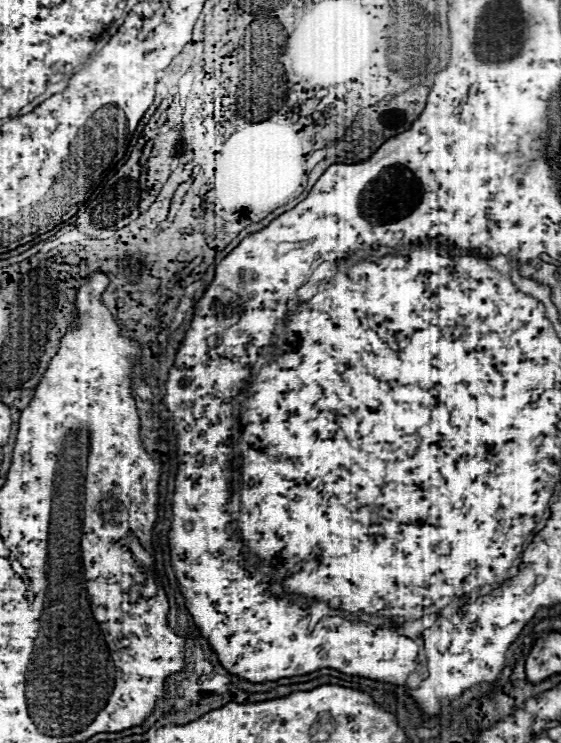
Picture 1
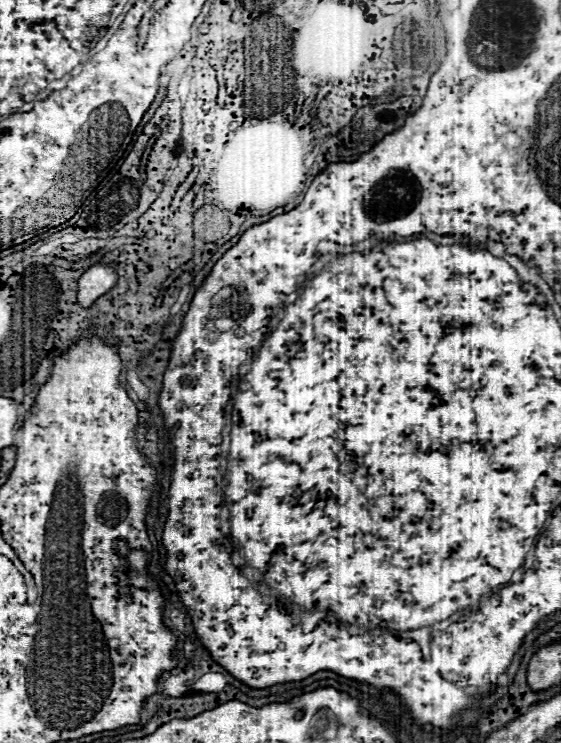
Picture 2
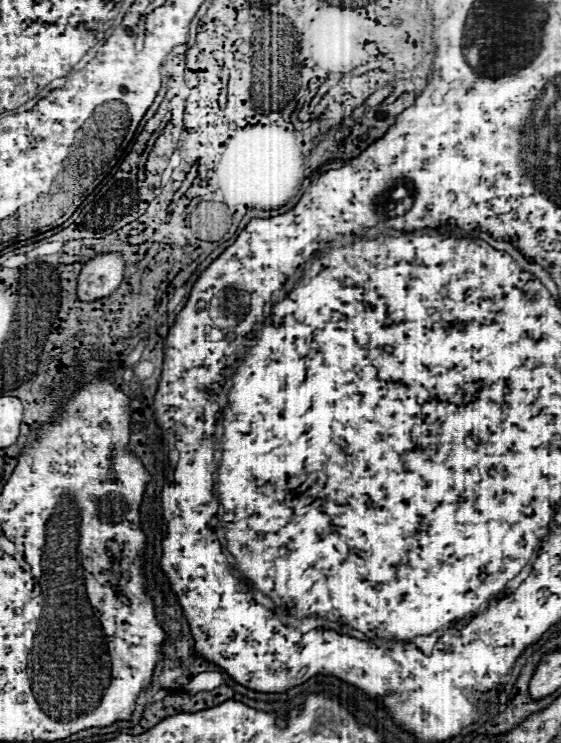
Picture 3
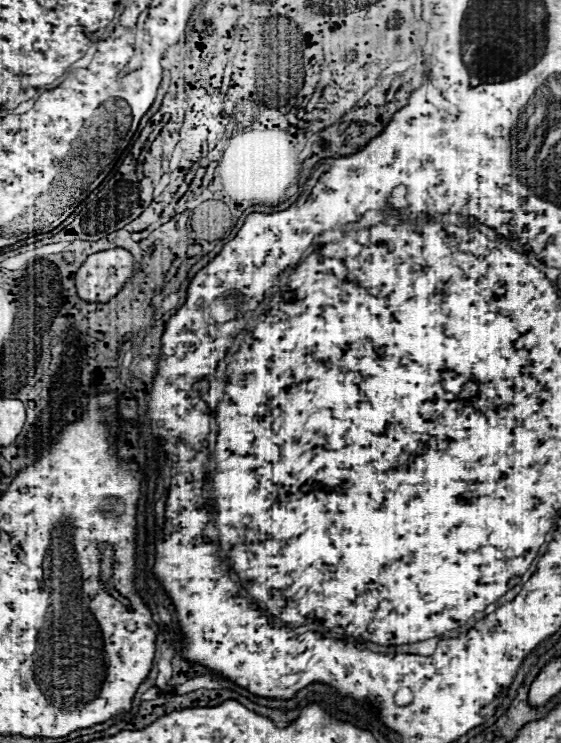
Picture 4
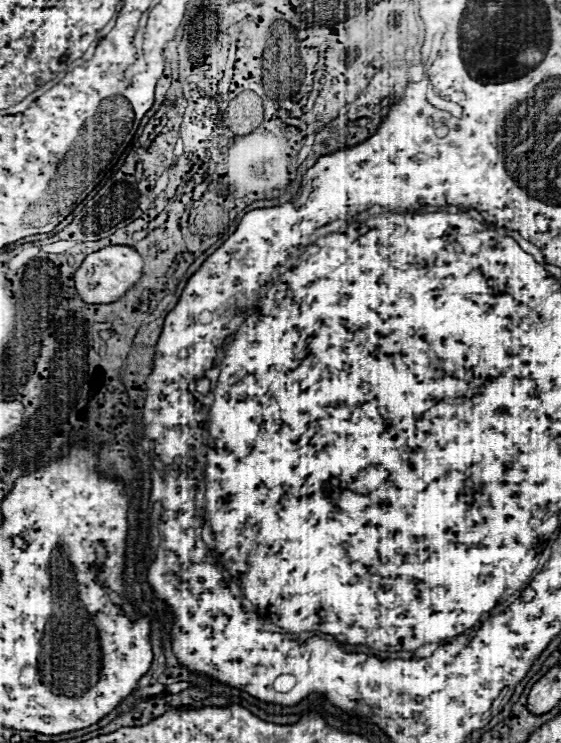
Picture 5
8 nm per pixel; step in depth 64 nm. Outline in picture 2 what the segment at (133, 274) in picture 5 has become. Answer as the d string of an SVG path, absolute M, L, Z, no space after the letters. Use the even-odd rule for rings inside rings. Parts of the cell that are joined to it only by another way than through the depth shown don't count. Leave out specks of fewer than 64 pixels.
M94 264L78 280L78 304L82 308L90 308L102 294L106 294L116 284L116 280L118 276L112 268L104 264Z

